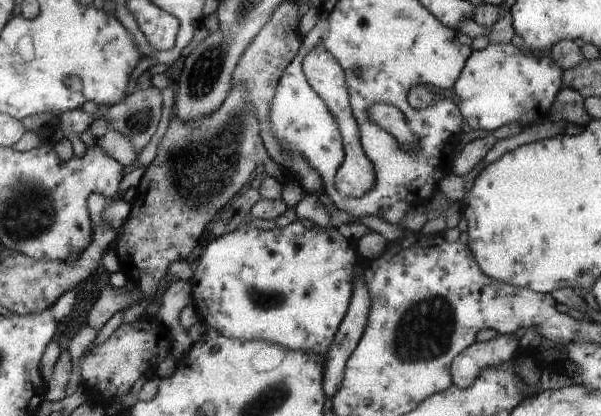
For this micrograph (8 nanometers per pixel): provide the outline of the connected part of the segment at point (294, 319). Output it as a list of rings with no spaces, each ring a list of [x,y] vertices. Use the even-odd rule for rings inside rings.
[[[244,221],[233,232],[215,237],[215,239],[207,244],[203,254],[200,256],[199,262],[195,267],[193,277],[189,280],[192,286],[192,303],[197,309],[197,314],[202,323],[207,328],[213,328],[220,335],[239,339],[239,340],[267,340],[267,342],[273,342],[283,346],[283,348],[290,347],[293,352],[299,352],[299,350],[305,350],[305,352],[313,352],[317,356],[321,356],[323,361],[323,372],[325,372],[325,358],[327,358],[327,352],[329,346],[333,344],[335,335],[339,328],[339,324],[343,320],[352,297],[353,290],[353,266],[357,262],[357,256],[359,253],[354,244],[350,243],[337,229],[332,226],[327,230],[319,230],[319,228],[305,228],[301,221],[295,221],[286,227],[275,227],[271,230],[262,230],[253,225],[250,221]]]

